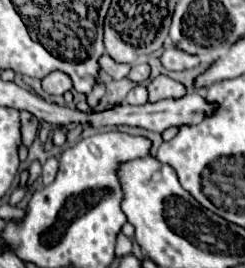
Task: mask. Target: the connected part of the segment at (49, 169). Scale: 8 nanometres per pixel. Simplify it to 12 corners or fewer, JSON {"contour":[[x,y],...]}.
{"contour":[[55,157],[43,165],[43,185],[49,185],[59,169]]}

